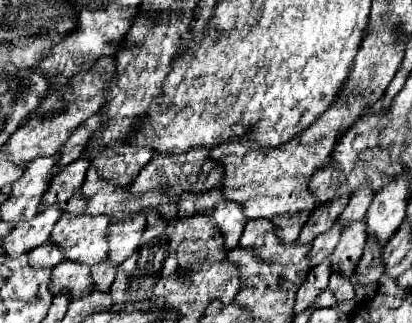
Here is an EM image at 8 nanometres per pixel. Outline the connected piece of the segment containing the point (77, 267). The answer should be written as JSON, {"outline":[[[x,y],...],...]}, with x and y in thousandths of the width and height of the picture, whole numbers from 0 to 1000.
{"outline":[[[158,802],[129,827],[124,851],[124,901],[138,907],[148,895],[167,895],[177,920],[206,913],[226,895],[226,858],[221,833],[201,814],[177,814],[172,802]]]}

